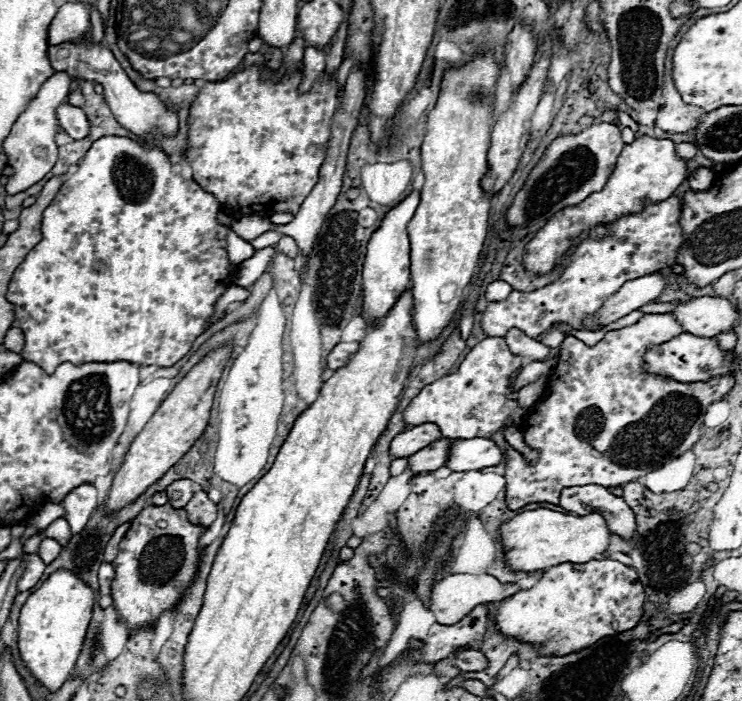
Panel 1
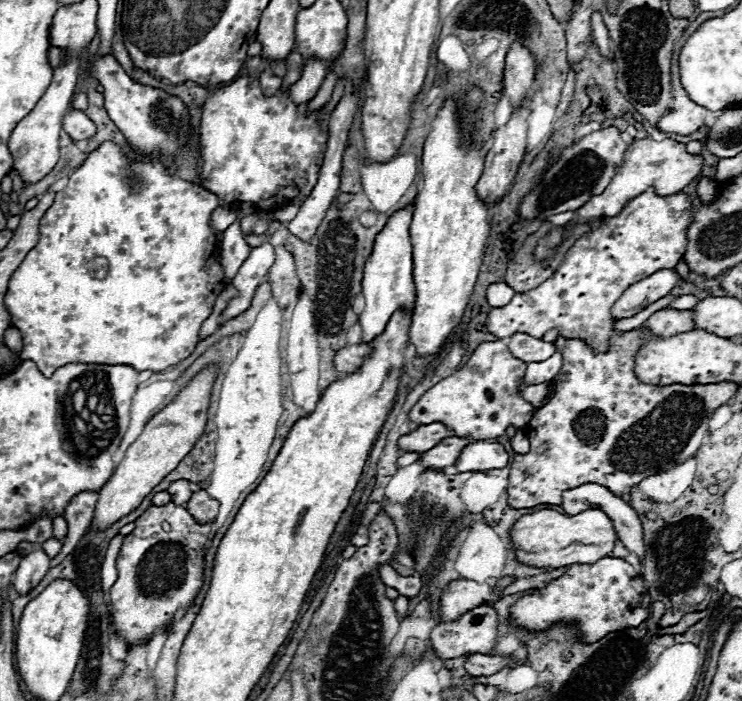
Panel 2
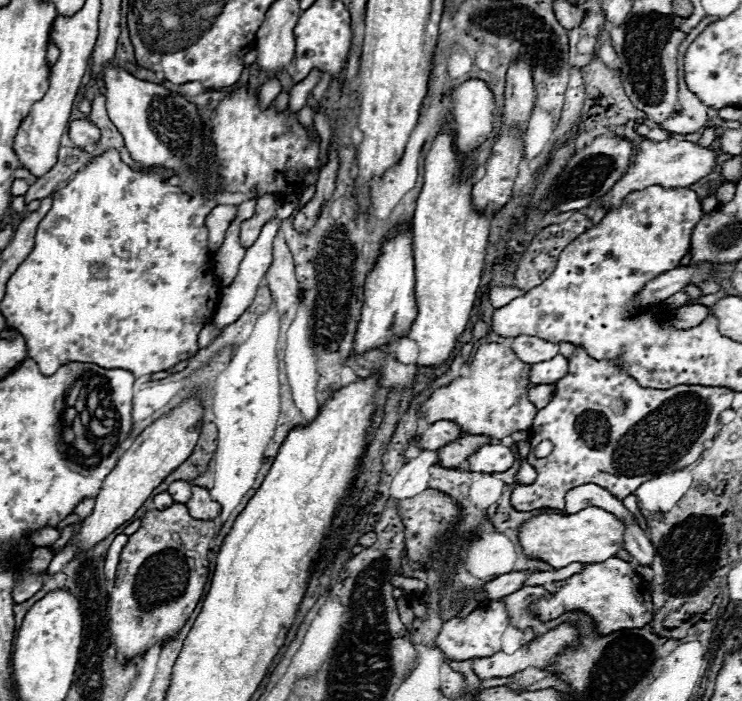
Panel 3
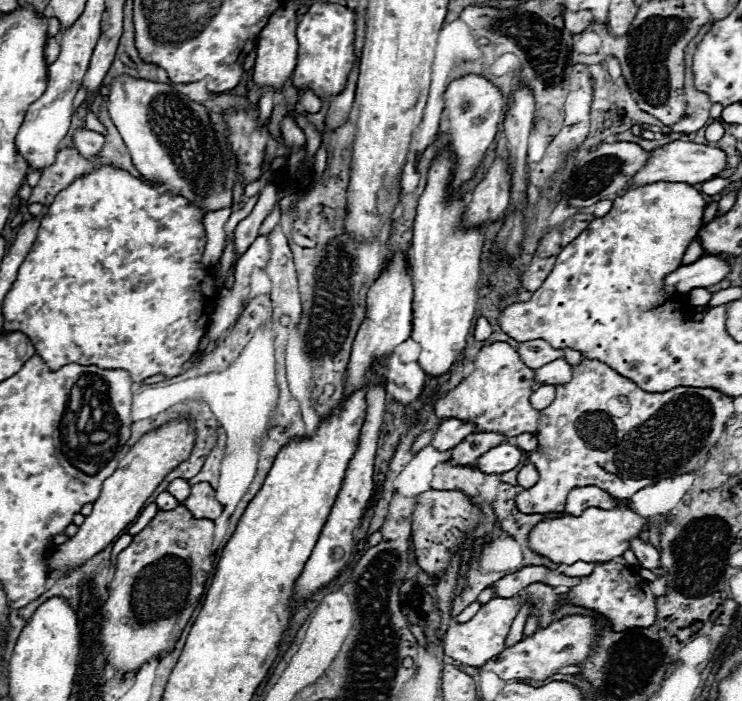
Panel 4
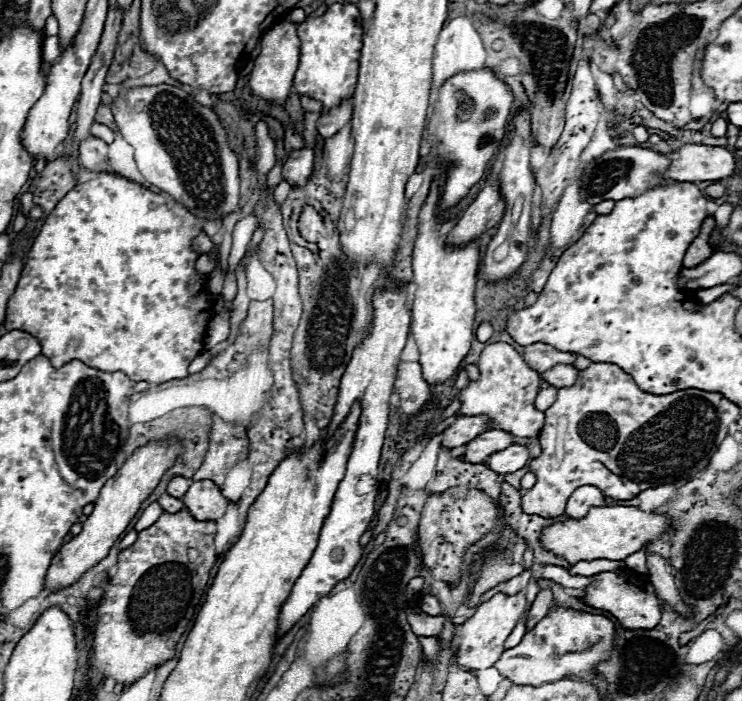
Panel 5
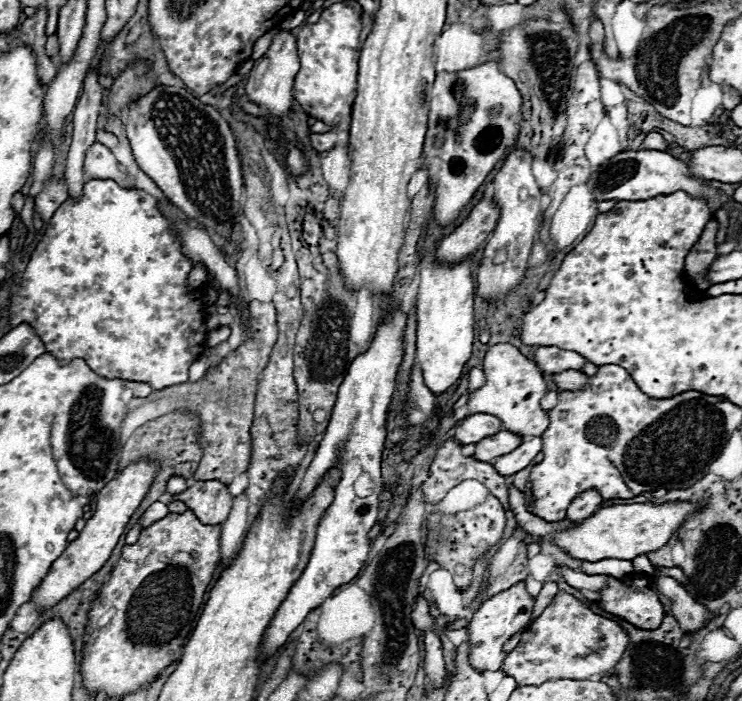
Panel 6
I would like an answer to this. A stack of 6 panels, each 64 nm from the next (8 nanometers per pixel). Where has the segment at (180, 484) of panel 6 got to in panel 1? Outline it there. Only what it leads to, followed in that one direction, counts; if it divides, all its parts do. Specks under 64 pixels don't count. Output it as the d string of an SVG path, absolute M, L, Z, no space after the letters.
M176 480L176 482L172 482L172 484L166 488L170 506L176 508L176 510L184 508L184 506L190 502L190 498L194 496L194 490L196 490L196 488L194 488L194 484L192 484L190 480Z

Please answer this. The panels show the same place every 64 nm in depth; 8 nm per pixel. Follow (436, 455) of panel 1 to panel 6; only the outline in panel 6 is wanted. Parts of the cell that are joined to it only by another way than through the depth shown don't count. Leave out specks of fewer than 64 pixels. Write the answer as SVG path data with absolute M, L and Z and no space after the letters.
M500 430L500 432L492 434L492 436L482 438L476 444L476 450L474 450L472 456L476 460L482 460L482 462L492 462L498 456L504 456L506 452L512 452L520 442L522 442L522 436L514 436L514 432Z

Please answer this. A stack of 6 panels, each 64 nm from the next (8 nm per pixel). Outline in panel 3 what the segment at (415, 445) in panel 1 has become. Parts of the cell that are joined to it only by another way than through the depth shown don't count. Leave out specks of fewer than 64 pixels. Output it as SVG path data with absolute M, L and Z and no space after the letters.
M438 420L438 422L430 424L424 432L416 434L420 450L438 450L440 446L456 440L458 436L462 436L462 430L458 430L456 424L452 424L448 420Z

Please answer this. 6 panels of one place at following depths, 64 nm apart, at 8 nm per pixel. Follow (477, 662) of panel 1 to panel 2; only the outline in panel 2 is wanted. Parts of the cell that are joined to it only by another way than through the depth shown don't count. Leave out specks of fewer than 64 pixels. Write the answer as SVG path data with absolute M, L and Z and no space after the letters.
M468 654L464 668L472 676L490 676L502 668L510 668L510 656L488 656L488 654Z

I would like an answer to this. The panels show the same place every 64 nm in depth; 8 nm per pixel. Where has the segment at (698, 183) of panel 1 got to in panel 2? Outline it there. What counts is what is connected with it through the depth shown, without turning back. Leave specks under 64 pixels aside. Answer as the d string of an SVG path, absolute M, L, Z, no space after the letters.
M700 176L698 184L696 184L696 192L700 196L702 202L710 202L714 196L716 196L716 180L712 178L706 178L706 176Z

